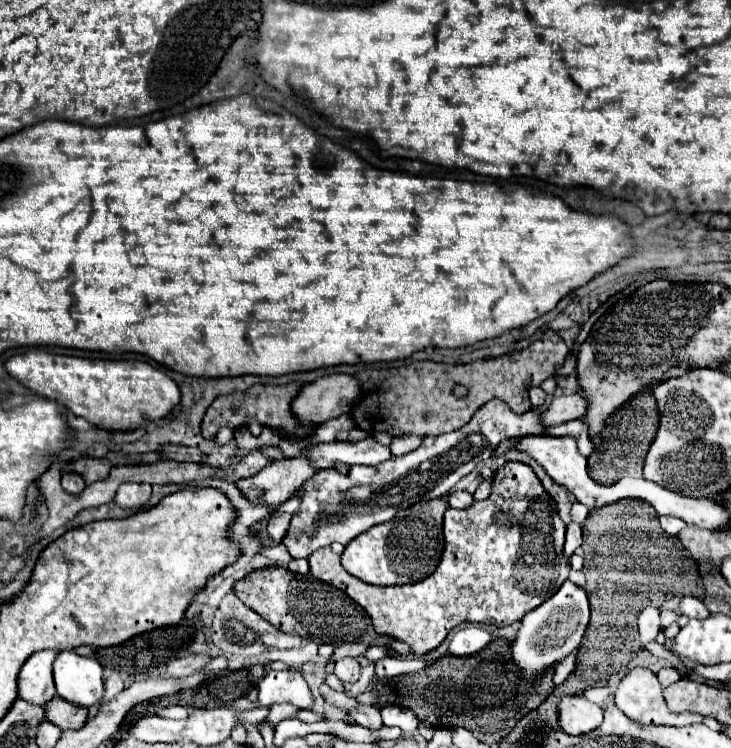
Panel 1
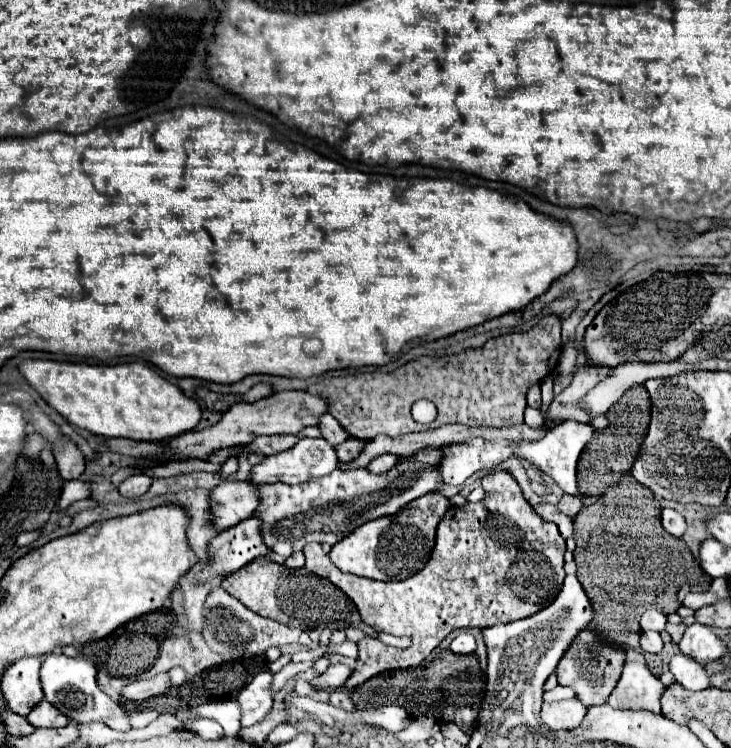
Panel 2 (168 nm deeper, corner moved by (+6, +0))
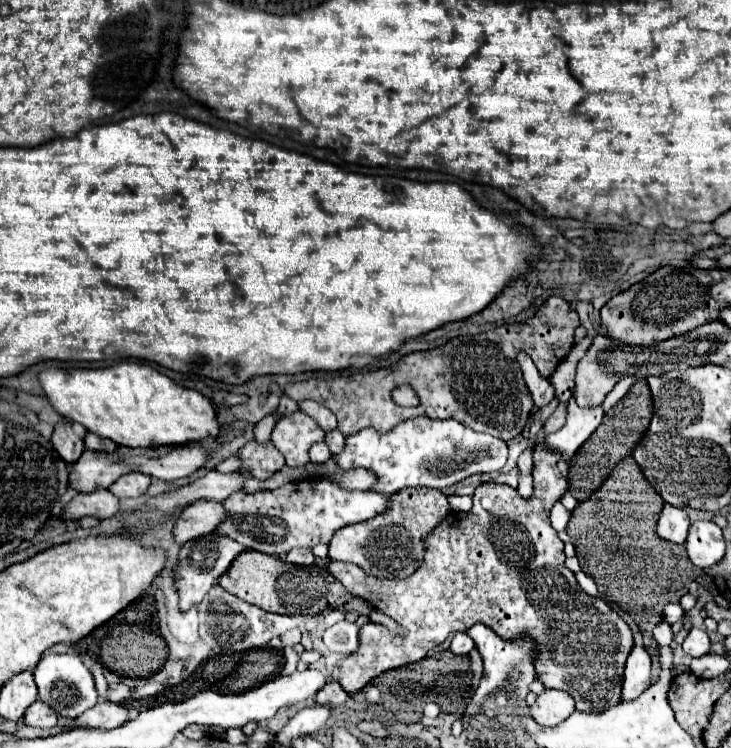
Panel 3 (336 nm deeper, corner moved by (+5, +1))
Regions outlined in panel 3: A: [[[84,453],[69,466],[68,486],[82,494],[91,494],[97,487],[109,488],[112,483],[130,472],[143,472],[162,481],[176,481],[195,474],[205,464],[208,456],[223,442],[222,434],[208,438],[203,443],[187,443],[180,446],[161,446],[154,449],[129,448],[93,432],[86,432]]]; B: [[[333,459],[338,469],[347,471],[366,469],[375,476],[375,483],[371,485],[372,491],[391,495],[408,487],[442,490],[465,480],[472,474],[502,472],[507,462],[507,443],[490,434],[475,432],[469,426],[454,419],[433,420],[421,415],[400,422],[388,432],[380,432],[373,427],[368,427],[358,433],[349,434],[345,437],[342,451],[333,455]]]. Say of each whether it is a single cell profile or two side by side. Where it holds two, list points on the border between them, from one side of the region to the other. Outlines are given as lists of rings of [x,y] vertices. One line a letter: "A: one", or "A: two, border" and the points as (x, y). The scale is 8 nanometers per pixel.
A: two, border (119, 445), (112, 451), (85, 449)
B: one

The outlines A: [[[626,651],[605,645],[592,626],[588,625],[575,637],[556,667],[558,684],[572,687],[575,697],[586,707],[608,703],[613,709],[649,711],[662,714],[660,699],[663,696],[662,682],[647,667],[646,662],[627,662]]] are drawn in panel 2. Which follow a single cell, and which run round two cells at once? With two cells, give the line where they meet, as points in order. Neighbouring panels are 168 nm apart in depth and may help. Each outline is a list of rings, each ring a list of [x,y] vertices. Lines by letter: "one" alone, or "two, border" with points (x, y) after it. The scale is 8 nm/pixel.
A: two, border (626, 661), (616, 682), (606, 702)

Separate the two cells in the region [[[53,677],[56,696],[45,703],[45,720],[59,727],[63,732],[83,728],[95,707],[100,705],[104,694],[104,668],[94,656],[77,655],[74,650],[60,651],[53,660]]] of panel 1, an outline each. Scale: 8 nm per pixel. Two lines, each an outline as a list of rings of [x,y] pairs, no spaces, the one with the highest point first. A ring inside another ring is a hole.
[[[60,651],[53,660],[56,696],[84,709],[95,709],[104,694],[104,668],[94,656]]]
[[[54,696],[51,701],[45,703],[43,710],[45,711],[45,720],[59,727],[62,732],[83,728],[92,713],[92,709],[75,706],[59,696]]]

